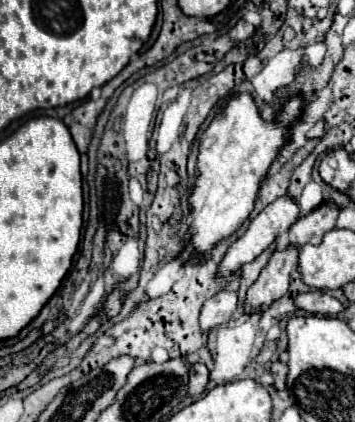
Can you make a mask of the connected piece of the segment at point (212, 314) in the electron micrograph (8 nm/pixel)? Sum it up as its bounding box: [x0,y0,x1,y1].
[199,288,237,334]

